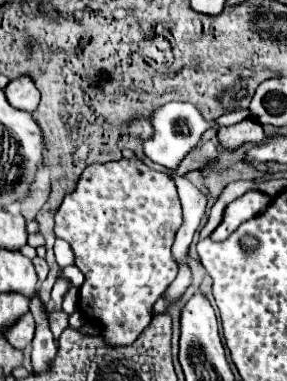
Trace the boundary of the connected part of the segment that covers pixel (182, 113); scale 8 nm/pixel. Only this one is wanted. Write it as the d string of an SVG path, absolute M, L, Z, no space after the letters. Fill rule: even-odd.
M174 101L174 103L168 103L168 105L160 107L152 115L150 123L154 125L154 137L144 141L144 153L152 161L156 161L164 167L170 167L170 169L174 169L184 159L184 155L198 143L202 133L206 129L210 129L210 123L204 121L200 111L192 103L180 103L180 101ZM180 121L182 121L182 125L180 125Z

